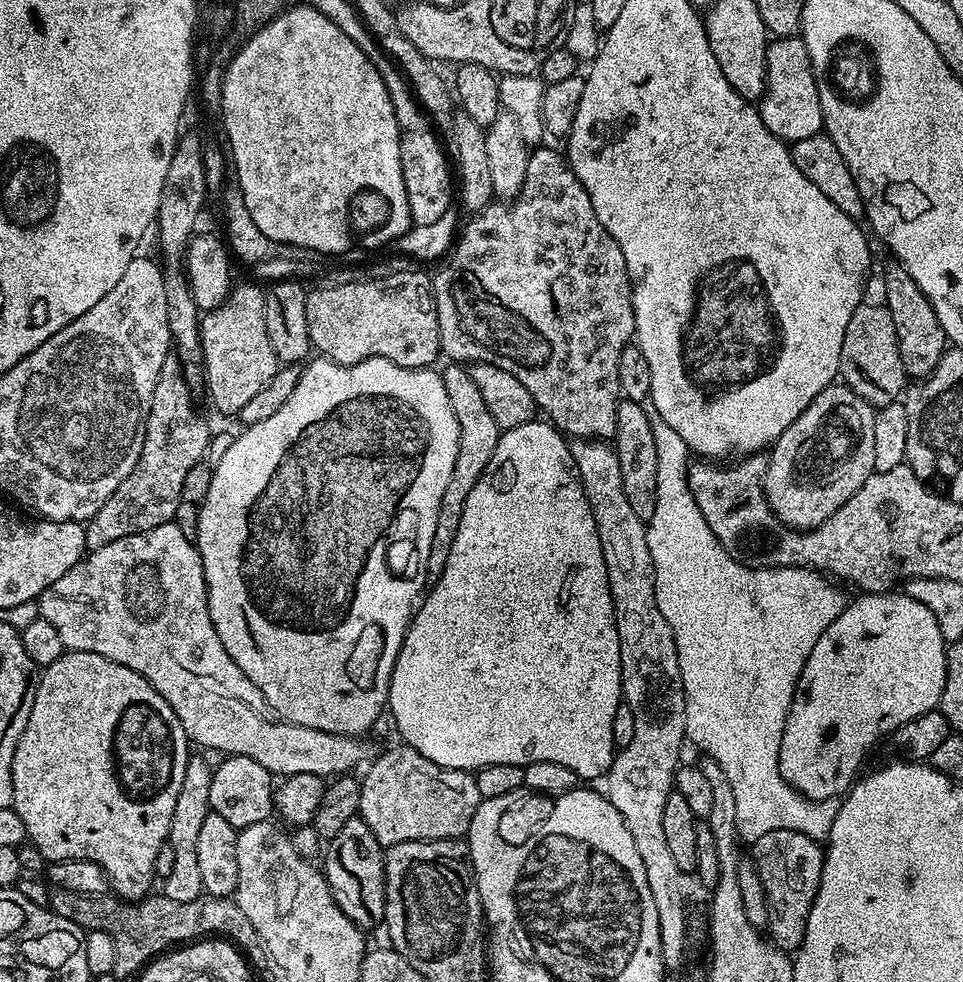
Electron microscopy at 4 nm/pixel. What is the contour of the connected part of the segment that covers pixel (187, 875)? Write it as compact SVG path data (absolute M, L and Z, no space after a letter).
M192 754L186 762L186 774L182 774L182 790L178 790L178 802L174 802L174 818L170 818L166 841L174 850L174 867L170 869L170 874L162 877L162 894L174 902L194 902L205 895L198 866L198 834L206 818L213 812L210 806L212 769L211 763L207 764L202 757Z

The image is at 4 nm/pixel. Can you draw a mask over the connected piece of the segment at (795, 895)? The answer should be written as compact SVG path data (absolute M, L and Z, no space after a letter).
M770 830L770 834L762 834L762 838L758 838L758 842L751 845L750 858L756 863L756 869L762 878L762 886L768 903L767 931L772 932L770 940L777 948L795 950L804 941L808 915L812 909L814 898L820 889L825 855L826 852L821 841L811 840L806 834L798 834L794 830Z

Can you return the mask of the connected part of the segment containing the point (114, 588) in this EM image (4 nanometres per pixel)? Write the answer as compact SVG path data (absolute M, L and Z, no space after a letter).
M175 522L154 526L149 532L118 538L106 546L91 549L84 559L70 566L54 586L46 586L38 603L39 619L50 622L50 626L58 630L58 638L62 638L65 649L102 654L142 674L142 678L166 698L170 710L178 714L178 722L182 722L182 730L193 745L213 748L219 754L254 758L254 762L266 766L276 778L294 774L335 778L351 773L356 770L352 768L369 759L363 739L310 730L306 726L291 724L289 720L281 720L266 702L262 690L242 674L238 662L226 654L226 646L222 646L214 622L210 622L200 552L195 543L178 530Z

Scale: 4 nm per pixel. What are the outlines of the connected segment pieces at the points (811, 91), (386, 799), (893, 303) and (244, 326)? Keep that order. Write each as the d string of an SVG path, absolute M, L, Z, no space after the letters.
M799 35L773 39L766 50L766 86L758 104L766 130L779 140L795 142L802 138L821 135L824 127L820 105L820 84L812 71L812 59Z
M400 742L397 745L397 748L386 749L376 761L373 759L367 765L367 768L369 767L368 773L362 776L360 780L360 810L358 815L364 819L366 826L370 826L370 830L374 830L374 838L378 838L380 844L391 846L401 844L402 842L410 842L411 840L455 840L457 838L467 837L468 827L481 801L475 775L471 771L462 768L443 768L442 766L438 766L434 762L430 762L430 758L418 754L418 750L414 750L409 744Z
M893 266L885 274L882 300L890 310L890 318L894 318L898 354L902 358L905 377L928 376L934 370L934 366L938 366L938 362L946 350L946 337L938 322L938 314L934 314L934 306L930 306L926 294L922 294L922 290L918 290L918 282L914 282L914 278L910 278L910 274L906 274L906 270L899 266Z
M237 283L213 312L203 313L200 341L204 351L204 384L212 404L224 416L235 417L274 378L278 361L266 334L263 287Z

